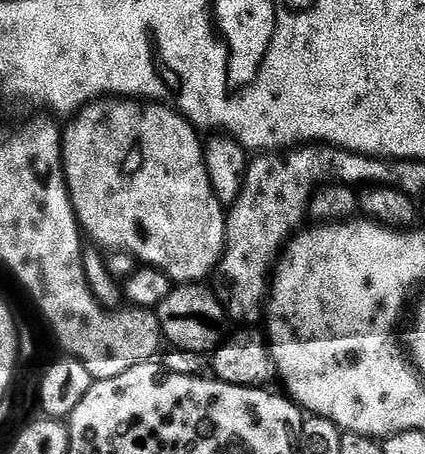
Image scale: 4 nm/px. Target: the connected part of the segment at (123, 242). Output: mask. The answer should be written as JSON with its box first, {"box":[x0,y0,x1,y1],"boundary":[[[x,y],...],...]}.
{"box":[61,104,227,283],"boundary":[[[119,104],[111,111],[95,110],[87,108],[78,116],[70,119],[71,124],[67,131],[61,134],[61,145],[63,147],[63,176],[67,181],[67,192],[71,197],[71,204],[75,209],[75,219],[79,222],[82,233],[87,234],[96,242],[100,251],[119,252],[130,255],[136,263],[144,267],[159,270],[166,274],[172,283],[202,283],[210,279],[216,273],[219,261],[223,259],[223,245],[227,239],[227,223],[225,221],[224,207],[219,205],[219,201],[213,196],[213,188],[209,184],[207,175],[207,159],[204,147],[199,146],[200,135],[196,133],[190,122],[182,114],[174,109],[166,110],[168,107],[163,104],[148,105],[148,110],[142,110],[139,104]]]}

